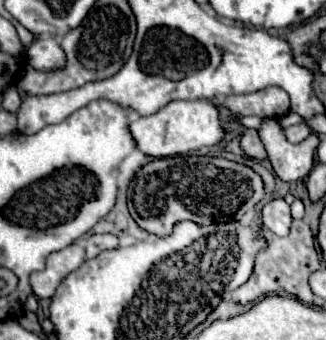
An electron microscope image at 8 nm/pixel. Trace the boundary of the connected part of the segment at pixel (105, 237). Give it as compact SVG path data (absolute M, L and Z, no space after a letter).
M94 234L86 242L88 258L94 258L104 250L114 250L114 248L118 248L118 238L114 234Z

